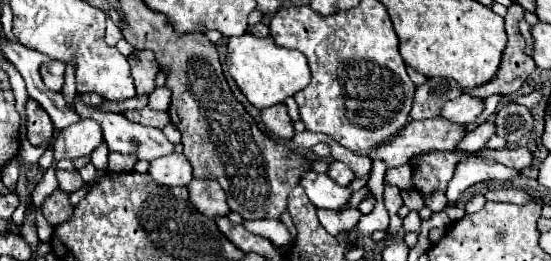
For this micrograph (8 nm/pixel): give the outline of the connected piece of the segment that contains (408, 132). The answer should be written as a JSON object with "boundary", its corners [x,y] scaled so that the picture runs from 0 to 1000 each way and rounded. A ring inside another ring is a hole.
{"boundary":[[[806,448],[744,464],[722,525],[672,586],[675,609],[693,609],[704,640],[726,640],[751,586],[766,579],[824,579],[846,517],[846,479],[809,464]]]}

